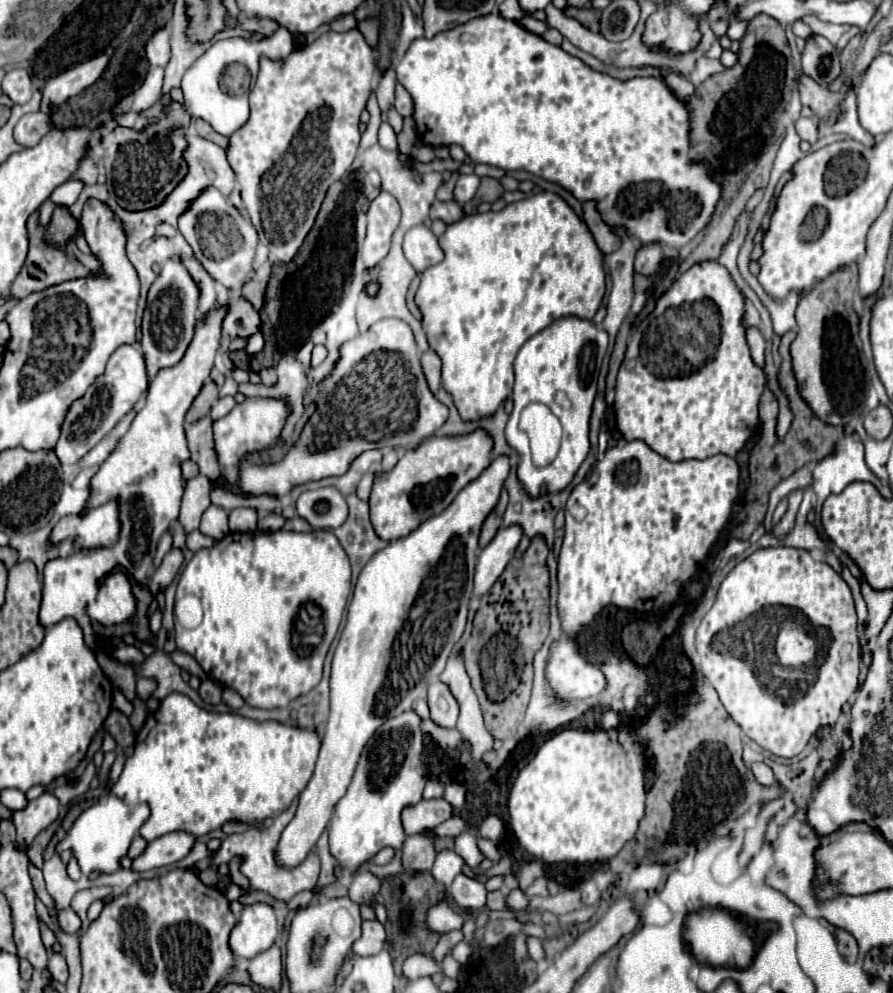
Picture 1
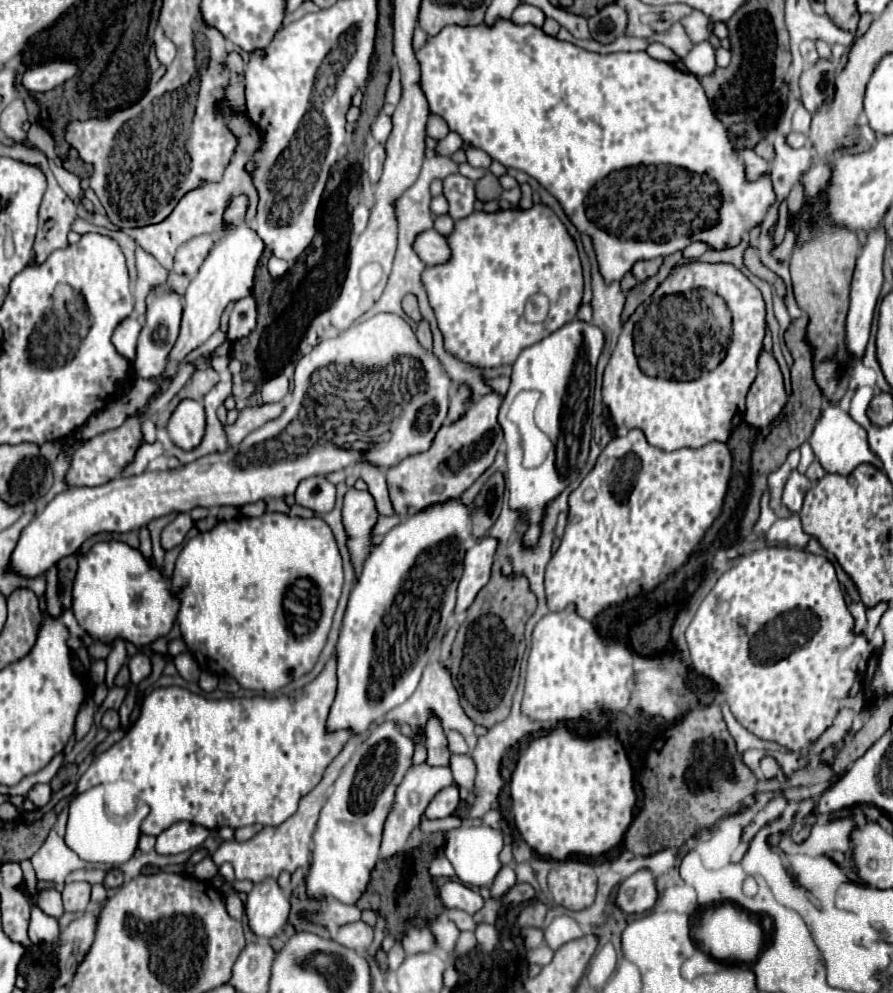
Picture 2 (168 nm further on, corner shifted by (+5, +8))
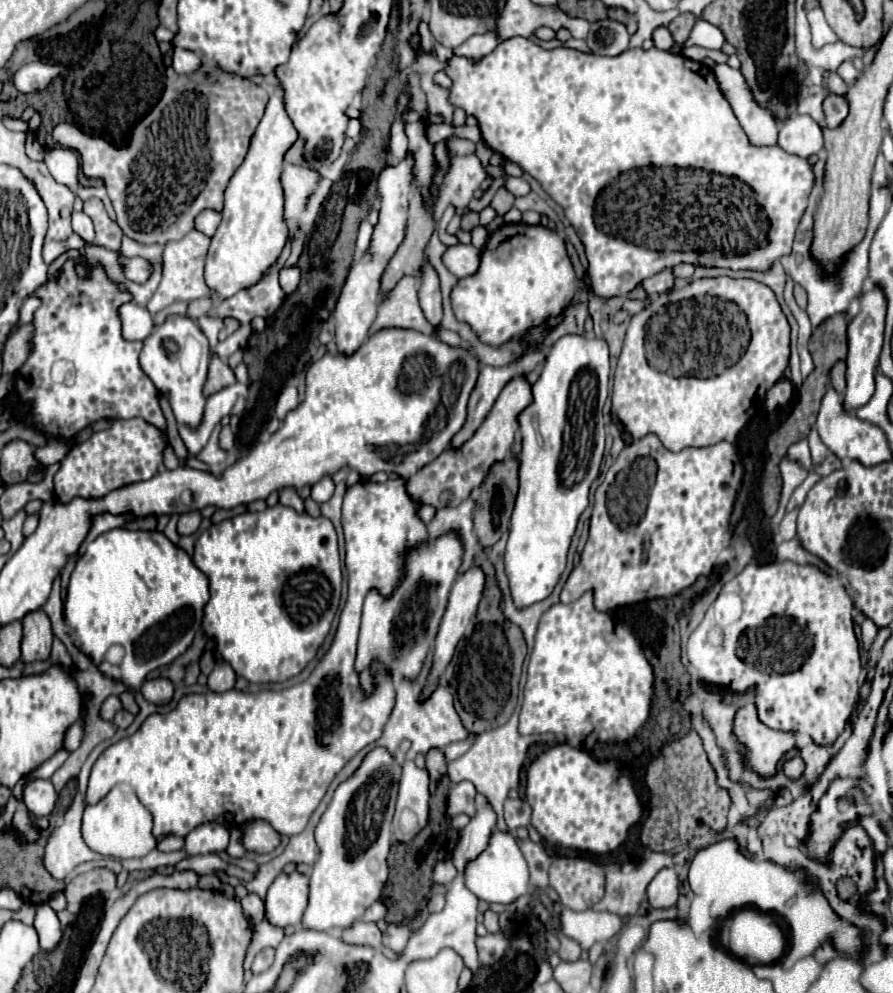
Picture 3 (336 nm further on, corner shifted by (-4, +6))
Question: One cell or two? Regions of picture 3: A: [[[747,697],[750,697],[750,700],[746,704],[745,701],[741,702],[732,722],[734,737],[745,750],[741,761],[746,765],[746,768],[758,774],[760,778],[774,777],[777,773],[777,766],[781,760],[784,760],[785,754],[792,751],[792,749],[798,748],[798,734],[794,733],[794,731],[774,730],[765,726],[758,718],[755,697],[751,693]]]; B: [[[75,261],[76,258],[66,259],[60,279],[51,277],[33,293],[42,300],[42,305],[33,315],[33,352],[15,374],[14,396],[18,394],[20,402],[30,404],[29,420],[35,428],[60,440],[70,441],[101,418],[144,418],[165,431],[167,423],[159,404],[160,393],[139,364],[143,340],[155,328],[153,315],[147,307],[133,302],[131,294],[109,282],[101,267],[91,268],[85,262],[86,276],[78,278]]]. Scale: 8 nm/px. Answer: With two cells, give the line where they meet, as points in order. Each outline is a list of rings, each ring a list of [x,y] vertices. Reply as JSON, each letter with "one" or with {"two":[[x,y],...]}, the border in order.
{"A":"one","B":{"two":[[132,301],[125,301],[118,307],[117,313],[120,329],[126,339],[142,341]]}}

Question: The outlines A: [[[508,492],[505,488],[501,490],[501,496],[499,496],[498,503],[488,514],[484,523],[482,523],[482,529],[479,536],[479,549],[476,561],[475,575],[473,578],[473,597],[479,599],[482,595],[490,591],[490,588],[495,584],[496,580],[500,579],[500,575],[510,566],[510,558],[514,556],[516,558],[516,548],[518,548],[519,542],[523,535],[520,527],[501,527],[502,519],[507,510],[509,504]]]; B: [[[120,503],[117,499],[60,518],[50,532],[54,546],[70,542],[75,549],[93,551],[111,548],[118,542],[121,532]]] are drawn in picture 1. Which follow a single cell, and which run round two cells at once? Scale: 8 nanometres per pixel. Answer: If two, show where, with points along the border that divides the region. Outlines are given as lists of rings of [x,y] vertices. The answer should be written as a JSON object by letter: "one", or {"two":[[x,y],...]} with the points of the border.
{"A":{"two":[[500,526],[491,540],[480,550]]},"B":"one"}

